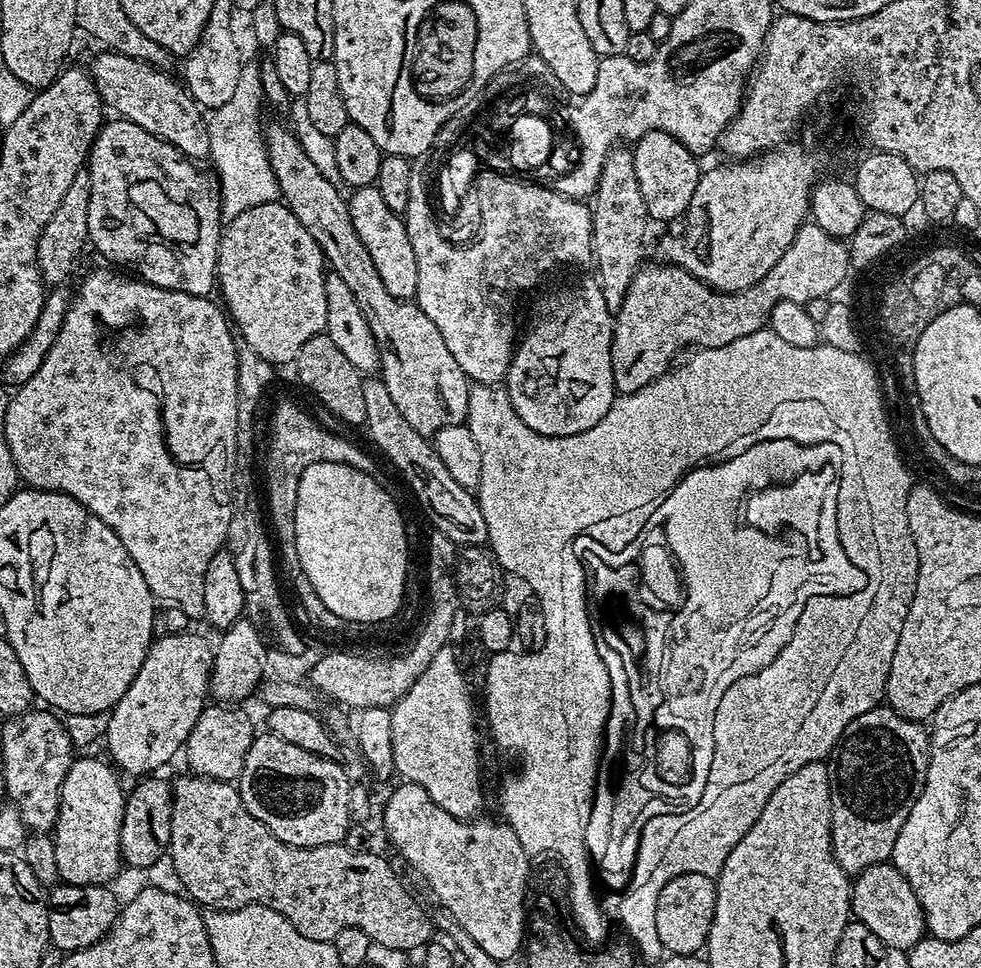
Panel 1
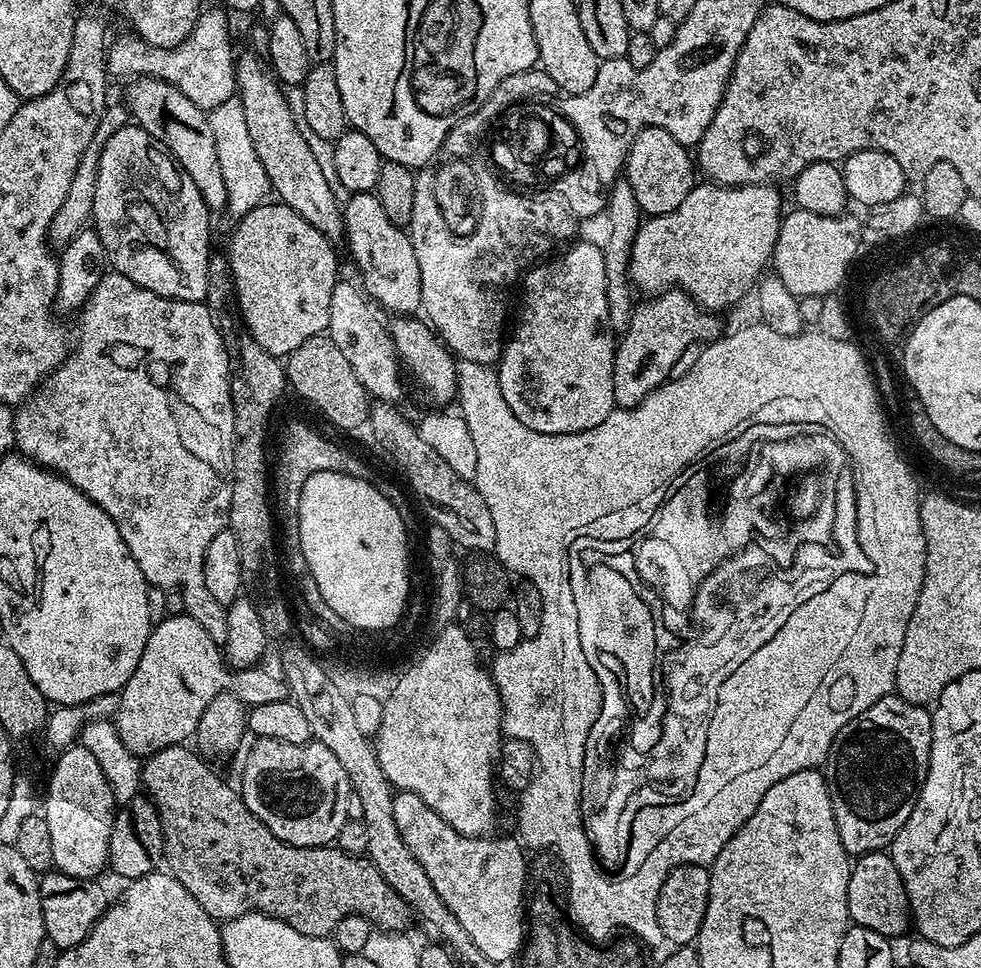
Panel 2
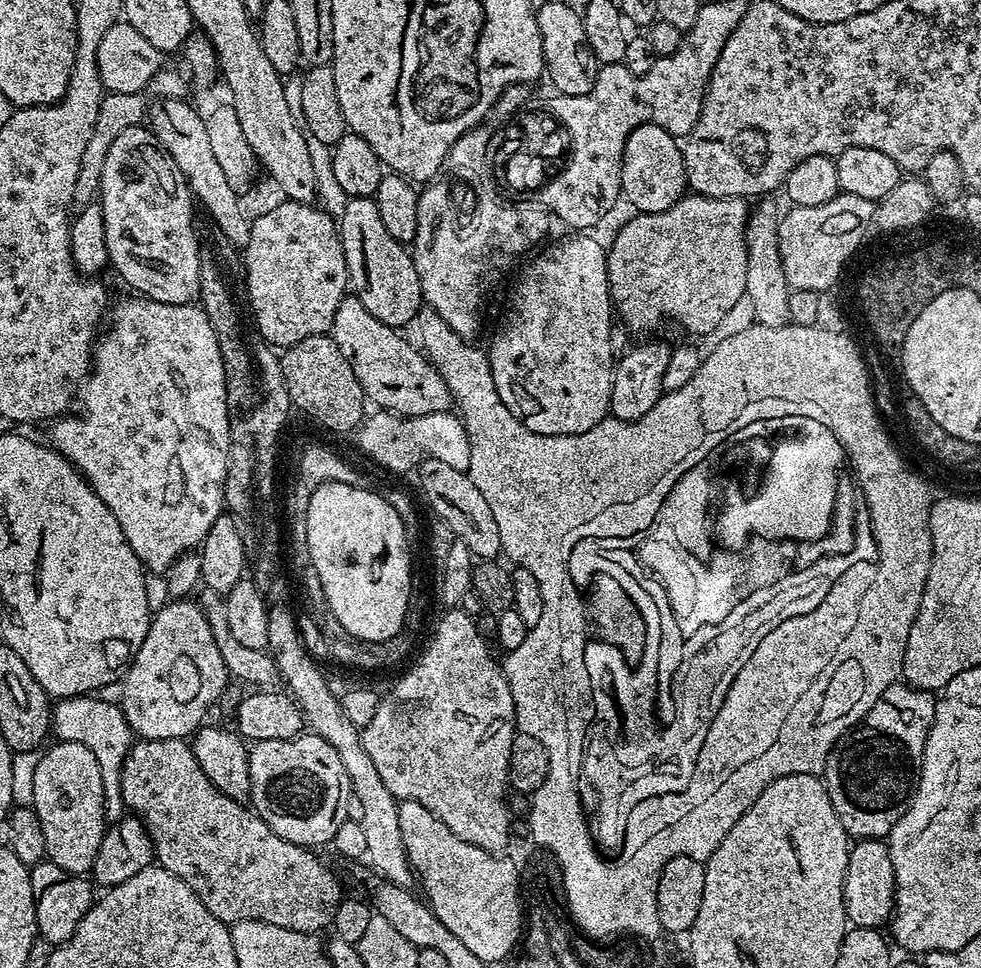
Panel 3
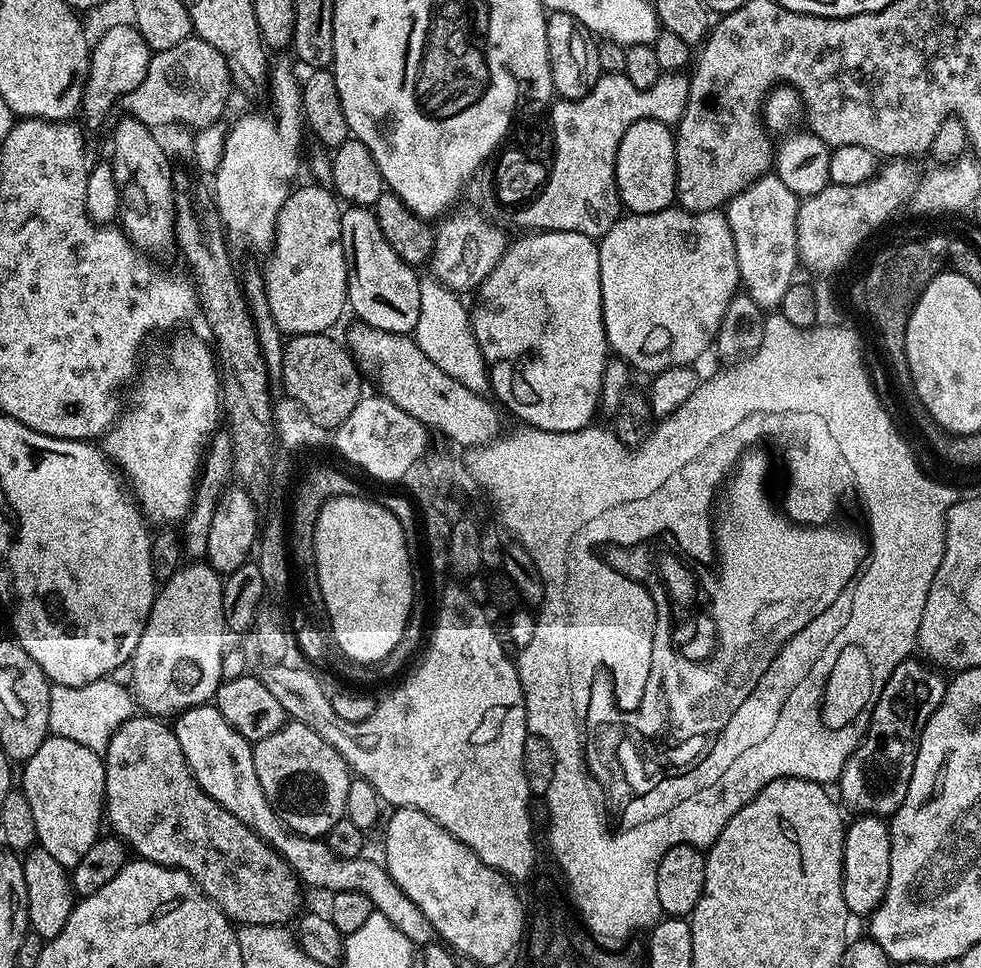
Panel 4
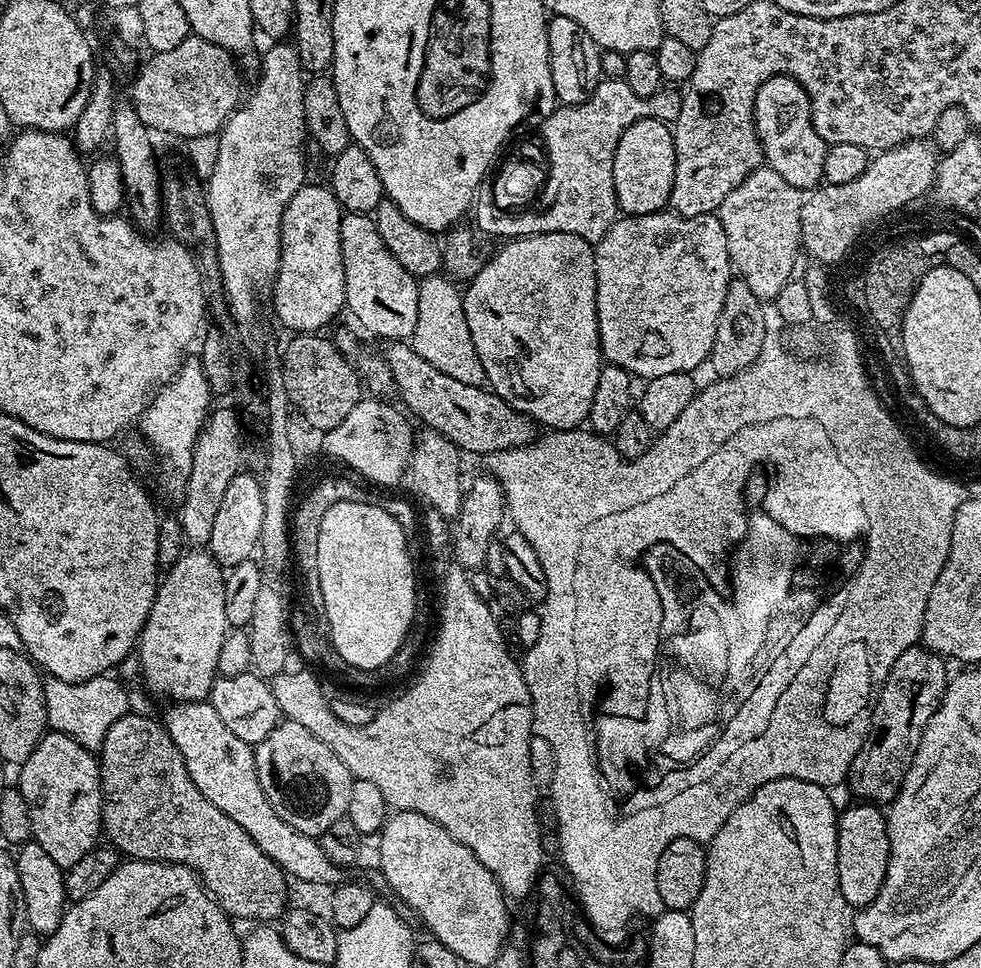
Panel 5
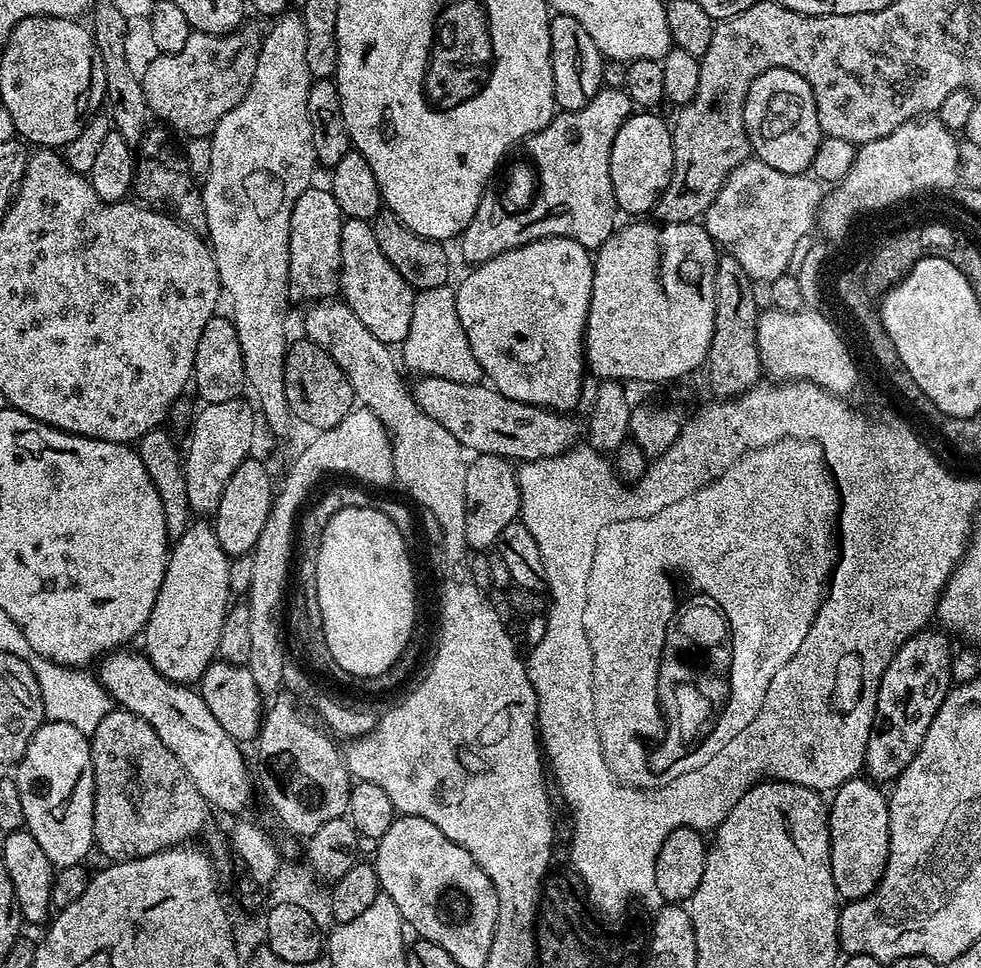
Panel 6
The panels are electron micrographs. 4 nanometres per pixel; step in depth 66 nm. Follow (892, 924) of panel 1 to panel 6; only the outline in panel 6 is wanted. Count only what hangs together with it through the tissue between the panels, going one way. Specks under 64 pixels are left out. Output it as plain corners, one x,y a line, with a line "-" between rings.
867,778
847,780
836,789
827,805
828,829
832,839
830,870
834,874
834,886
841,901
861,900
869,896
880,885
884,877
888,851
890,850
890,822
888,821
888,796
880,793
875,783

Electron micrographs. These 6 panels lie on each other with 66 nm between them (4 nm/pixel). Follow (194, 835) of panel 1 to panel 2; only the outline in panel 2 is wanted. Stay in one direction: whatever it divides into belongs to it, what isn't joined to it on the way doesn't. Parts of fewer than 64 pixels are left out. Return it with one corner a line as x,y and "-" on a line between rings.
175,744
169,748
163,748
160,752
156,752
153,756
147,757
143,761
140,770
140,779
142,788
151,799
156,802
156,809
160,815
162,822
162,834
164,835
164,864
167,871
178,882
182,882
182,886
186,886
186,890
190,890
190,894
194,894
194,902
198,902
198,906
202,906
202,910
206,910
206,914
210,914
210,918
217,922
233,920
247,912
261,912
267,916
278,918
282,922
286,922
290,926
294,926
294,930
298,930
304,936
327,936
331,937
335,933
338,922
342,922
342,918
347,916
361,916
368,920
381,932
399,932
403,933
404,928
411,920
414,920
414,913
409,908
406,901
399,897
398,894
391,889
390,883
382,878
376,867
370,859
364,856
351,856
343,852
341,848
335,846
325,846
323,848
299,848
293,844
287,844
277,838
265,824
263,824
253,812
248,809
246,802
240,797
239,791
235,787
232,788
228,784
224,784
224,780
211,768
209,761
204,759
197,751
184,744

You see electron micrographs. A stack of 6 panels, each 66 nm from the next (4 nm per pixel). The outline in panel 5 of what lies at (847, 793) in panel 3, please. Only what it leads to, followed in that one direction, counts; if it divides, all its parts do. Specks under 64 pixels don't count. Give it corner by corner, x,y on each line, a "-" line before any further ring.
923,646
906,650
906,654
894,662
872,710
868,737
848,771
846,784
852,787
856,798
869,804
888,806
900,793
914,762
914,754
922,742
922,734
948,689
950,676
944,673
944,667
945,661

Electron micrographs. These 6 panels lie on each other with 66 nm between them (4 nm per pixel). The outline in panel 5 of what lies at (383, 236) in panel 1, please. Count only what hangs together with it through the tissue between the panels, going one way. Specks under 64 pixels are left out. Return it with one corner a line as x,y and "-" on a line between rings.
349,212
340,217
340,233
342,234
342,262
344,263
344,303
347,311
368,332
381,336
384,342
408,342
414,334
414,326
418,326
418,294
420,285
417,277
411,276
400,265
398,258
386,250
386,242
382,242
378,234
378,226
371,215
362,212

